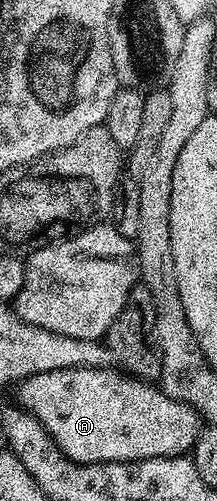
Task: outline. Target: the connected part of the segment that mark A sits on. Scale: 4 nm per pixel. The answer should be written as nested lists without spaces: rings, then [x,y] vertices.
[[[64,368],[63,370],[53,370],[43,374],[33,374],[31,378],[23,378],[17,383],[18,390],[17,405],[23,410],[27,410],[33,418],[37,418],[42,423],[42,427],[49,432],[52,440],[62,449],[62,454],[68,456],[74,462],[135,462],[136,460],[148,460],[149,458],[176,458],[186,456],[194,449],[194,441],[198,439],[200,433],[200,419],[195,410],[188,404],[180,400],[172,400],[157,385],[151,384],[143,379],[133,377],[121,369],[107,368]]]

